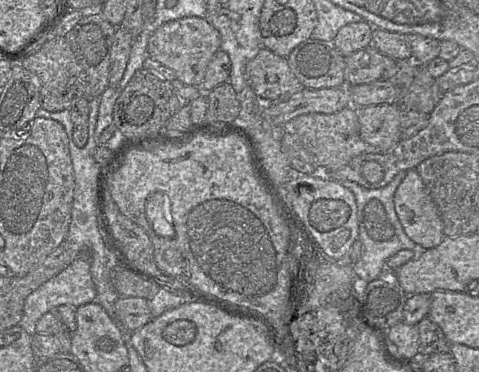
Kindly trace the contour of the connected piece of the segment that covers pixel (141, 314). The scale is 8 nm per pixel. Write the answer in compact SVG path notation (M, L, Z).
M119 297L115 303L115 317L120 327L130 332L153 319L149 300L141 297Z

